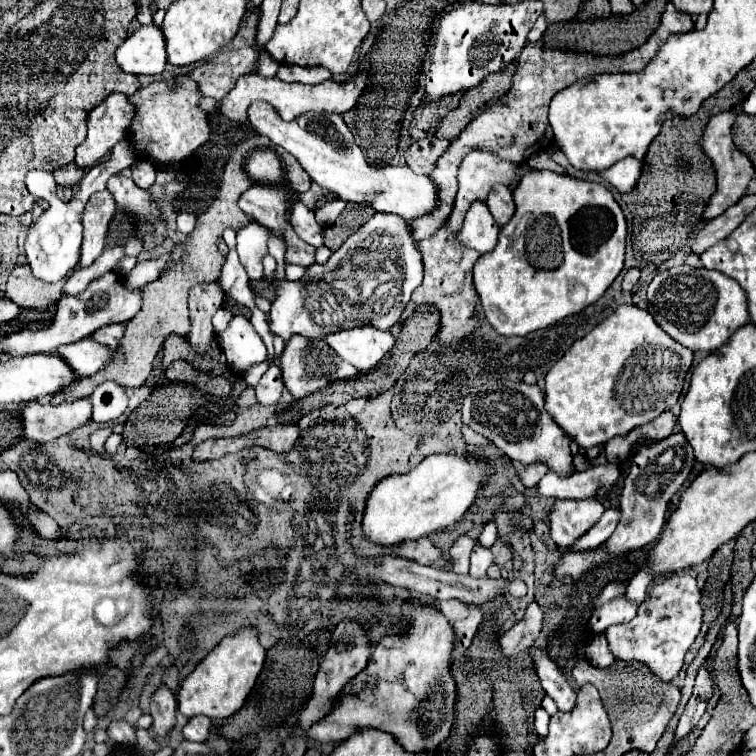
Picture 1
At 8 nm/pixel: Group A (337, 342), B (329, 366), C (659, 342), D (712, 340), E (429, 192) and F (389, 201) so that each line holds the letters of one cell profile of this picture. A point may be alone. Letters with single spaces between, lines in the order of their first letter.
A
B
C
D
E F

